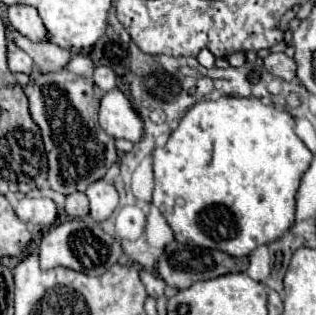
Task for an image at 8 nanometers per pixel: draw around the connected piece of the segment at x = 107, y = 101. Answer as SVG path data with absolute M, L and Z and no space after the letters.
M119 89L103 95L99 107L99 123L113 139L127 139L131 143L143 139L143 119Z

